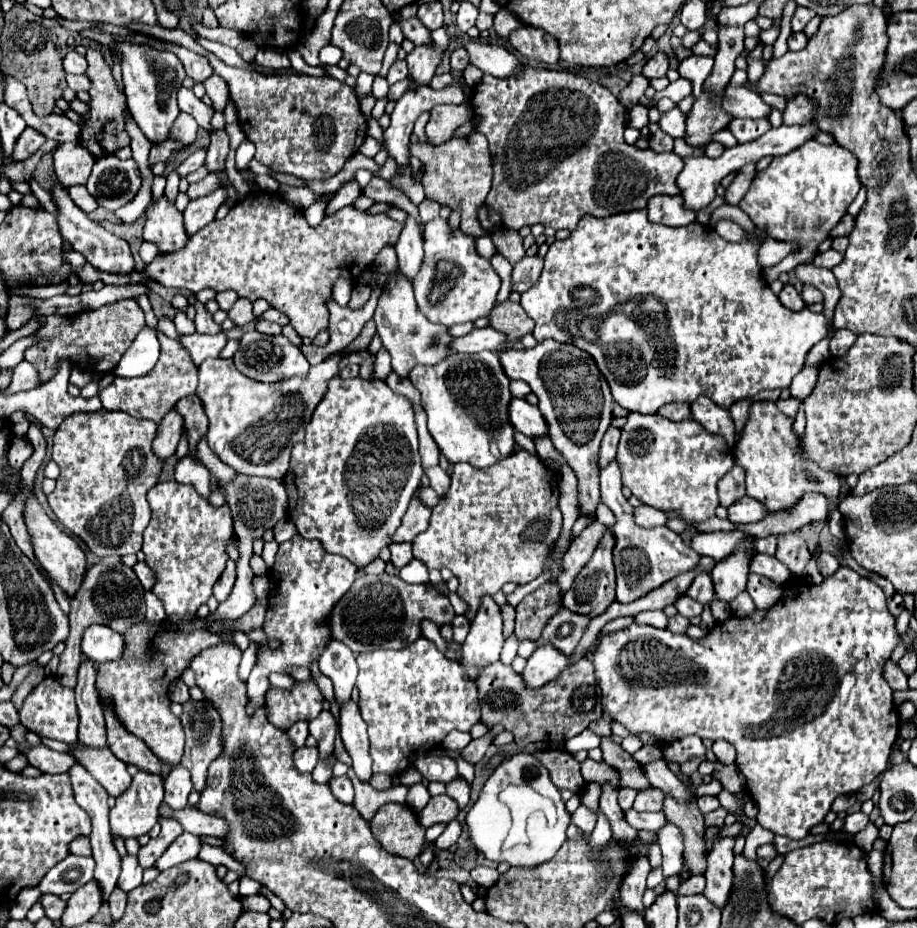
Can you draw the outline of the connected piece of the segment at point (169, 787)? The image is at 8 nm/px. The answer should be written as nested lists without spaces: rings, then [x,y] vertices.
[[[181,765],[173,767],[165,779],[165,803],[171,809],[183,809],[187,807],[187,797],[193,791],[193,783],[191,783],[191,775],[187,769],[183,769]]]

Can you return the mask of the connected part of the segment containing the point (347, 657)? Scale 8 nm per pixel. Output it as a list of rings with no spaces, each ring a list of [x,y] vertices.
[[[331,641],[319,661],[321,673],[325,673],[335,687],[335,701],[343,703],[351,697],[355,677],[357,677],[357,663],[355,655],[349,647],[339,641]]]

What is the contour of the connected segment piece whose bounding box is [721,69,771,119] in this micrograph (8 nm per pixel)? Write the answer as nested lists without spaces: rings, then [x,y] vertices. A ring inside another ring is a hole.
[[[737,69],[731,77],[731,83],[727,83],[723,97],[721,97],[721,107],[723,111],[731,113],[731,117],[749,117],[749,119],[759,119],[767,117],[771,107],[763,103],[763,99],[745,87],[747,83],[747,73]]]

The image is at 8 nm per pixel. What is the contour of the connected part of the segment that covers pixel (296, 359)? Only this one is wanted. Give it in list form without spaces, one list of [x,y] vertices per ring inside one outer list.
[[[249,331],[241,337],[239,351],[233,355],[233,361],[243,375],[247,375],[255,381],[265,381],[265,383],[283,381],[283,379],[289,379],[289,377],[295,377],[295,375],[303,377],[309,371],[307,359],[299,351],[299,347],[295,347],[287,337],[263,335],[263,333],[257,333],[257,331]]]

